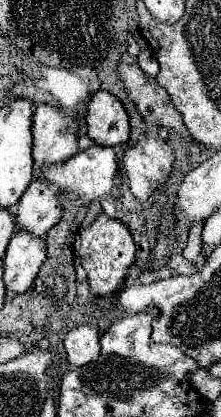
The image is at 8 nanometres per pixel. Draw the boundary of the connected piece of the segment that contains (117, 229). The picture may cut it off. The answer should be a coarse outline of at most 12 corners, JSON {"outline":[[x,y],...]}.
{"outline":[[100,214],[80,232],[96,298],[120,292],[136,246],[122,222]]}

